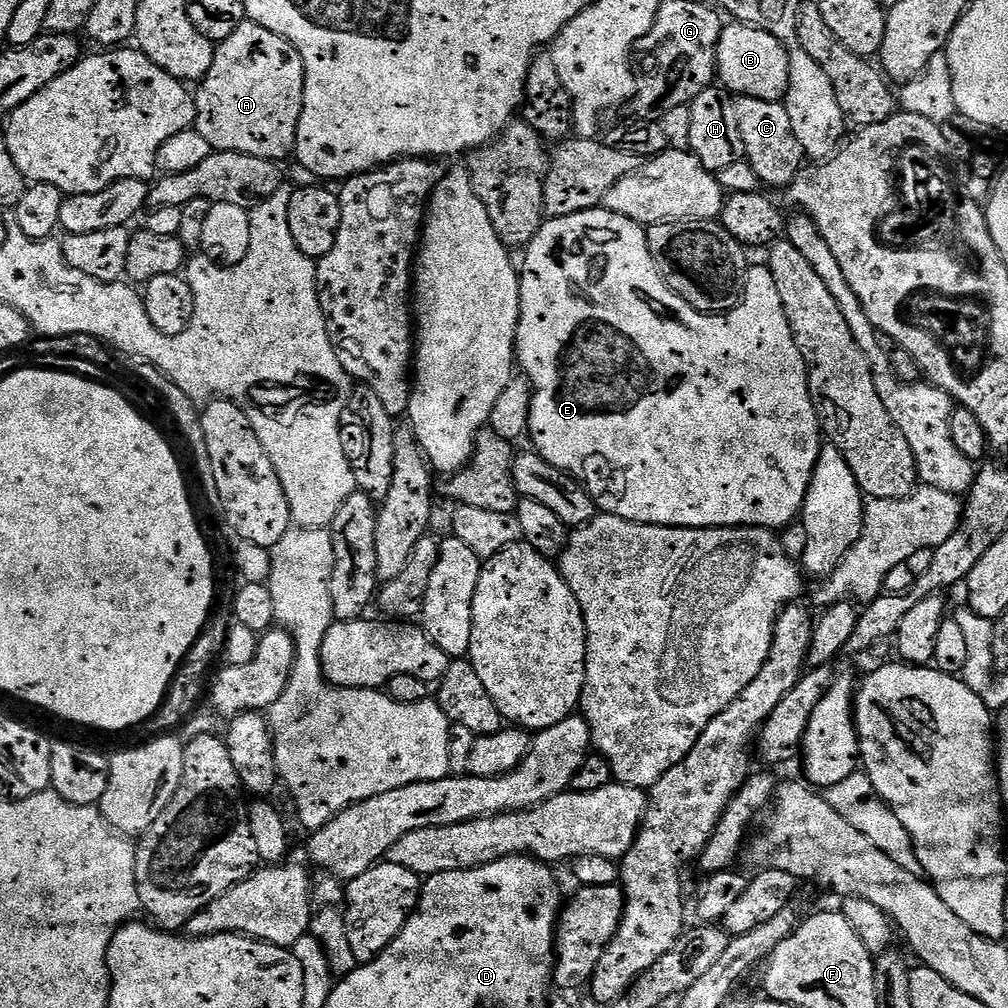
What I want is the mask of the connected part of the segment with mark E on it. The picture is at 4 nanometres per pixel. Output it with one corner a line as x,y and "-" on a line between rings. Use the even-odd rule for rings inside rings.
602,206
578,214
570,214
566,217
553,216
545,219
544,224
538,230
538,234
534,234
534,238
526,246
524,254
524,268
522,264
522,271
519,273
520,321
516,327
516,359
519,367
524,367
521,368
523,375
527,376
528,381
532,384
532,405
530,406
530,418
528,419
528,436
530,441
532,440
531,447
539,452
542,458
546,458
546,462
550,462
550,466
554,466
563,472
570,472
577,477
592,495
592,501
601,513
610,516
621,516
627,520
637,520
643,524
657,524
667,528
771,528
773,530
783,530
801,515
804,499
811,484
811,476
814,474
815,463
818,462
822,447
822,429
820,416
817,414
814,402
810,398
808,367
804,365
802,354
794,342
794,334
790,330
790,322
786,318
782,298
776,296
774,274
770,274
767,270
753,271
744,287
744,297
740,300
740,304
734,306
728,312
699,312
694,306
690,306
685,302
681,296
674,294
674,290
670,290
670,286
662,278
662,274
650,254
645,225
634,222
630,218
622,218
622,214
608,212
-
544,264
552,264
552,272
544,272

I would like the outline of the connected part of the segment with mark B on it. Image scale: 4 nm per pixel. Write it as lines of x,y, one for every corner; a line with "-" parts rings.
728,22
721,27
716,51
716,75
719,83
736,96
749,96
763,100
783,101
790,82
788,52
766,30
753,24

